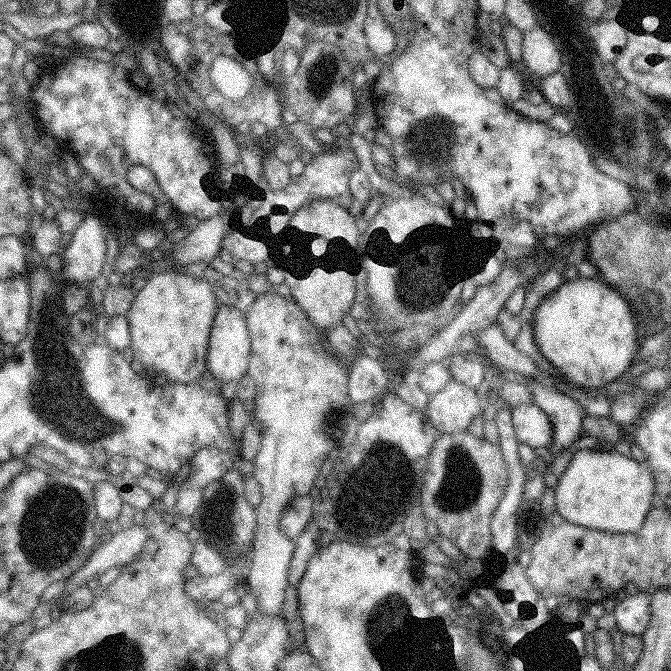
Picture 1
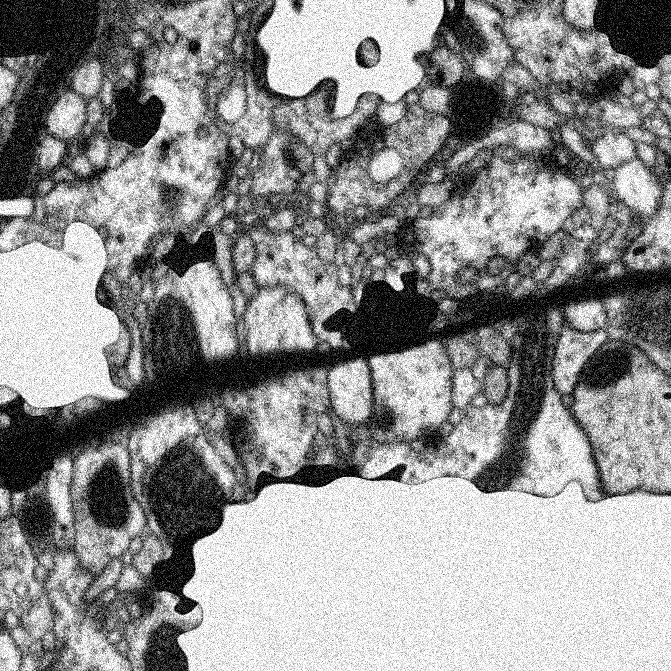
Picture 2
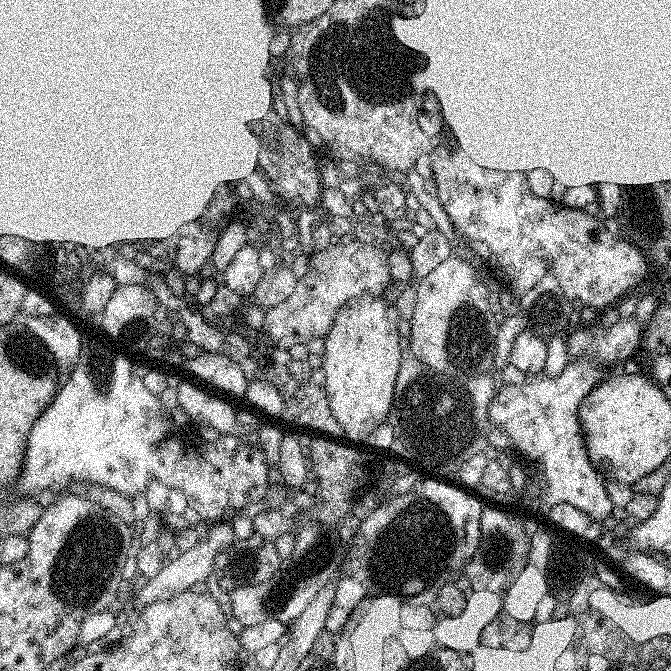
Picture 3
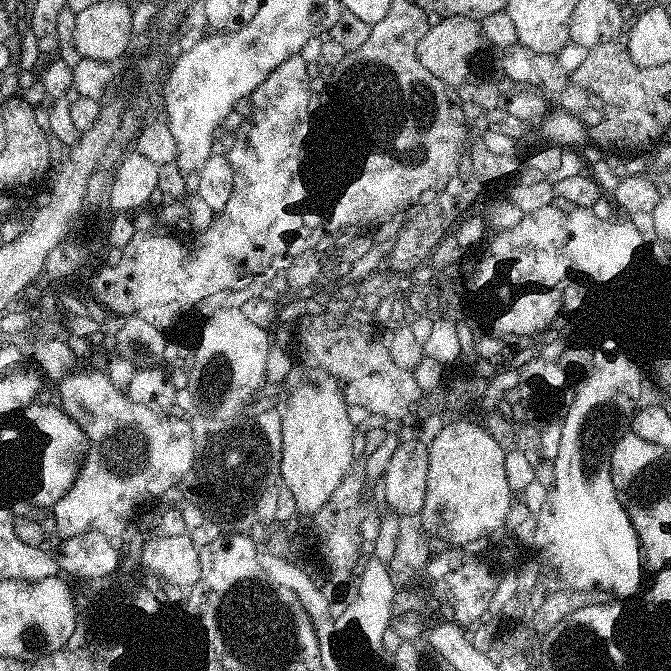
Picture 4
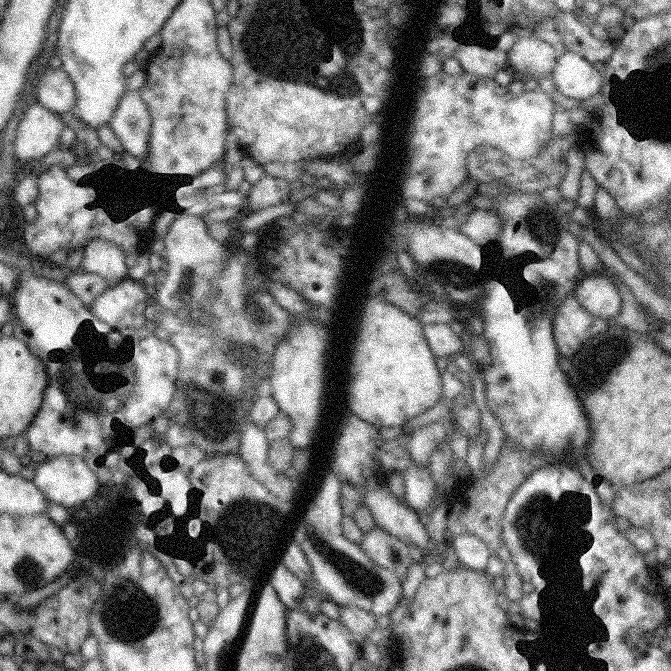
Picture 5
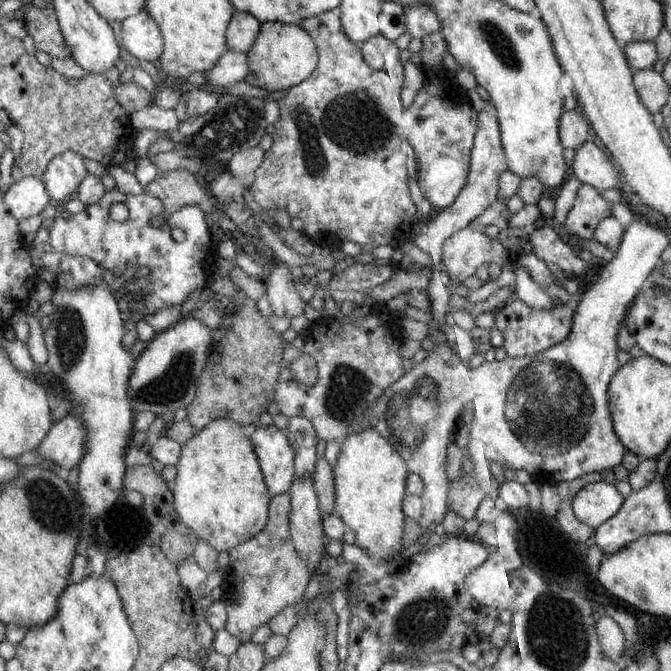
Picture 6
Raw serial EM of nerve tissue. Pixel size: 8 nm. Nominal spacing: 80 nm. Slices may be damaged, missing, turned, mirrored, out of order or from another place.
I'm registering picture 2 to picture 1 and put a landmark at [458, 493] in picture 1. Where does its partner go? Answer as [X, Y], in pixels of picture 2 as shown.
[106, 506]

